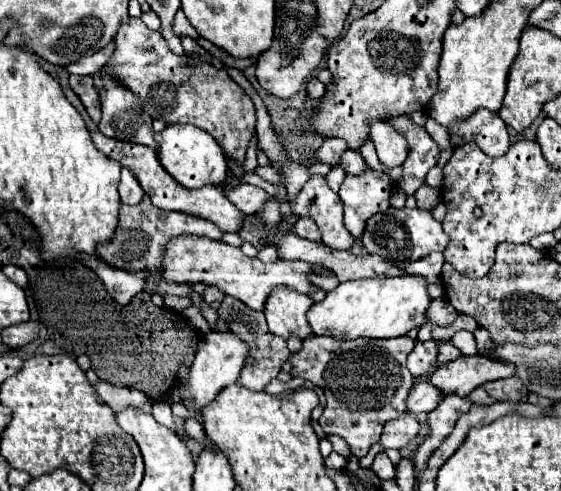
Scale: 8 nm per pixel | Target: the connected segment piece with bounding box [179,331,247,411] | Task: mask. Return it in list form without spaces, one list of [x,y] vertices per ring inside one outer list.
[[[229,331],[203,335],[203,343],[199,345],[195,361],[191,365],[189,383],[187,383],[187,387],[183,391],[179,389],[181,403],[193,401],[195,411],[199,411],[205,405],[209,405],[219,395],[219,391],[223,391],[225,387],[229,387],[229,385],[233,385],[237,381],[245,359],[247,359],[247,347],[243,345],[241,339],[237,339],[237,335],[231,335]]]

